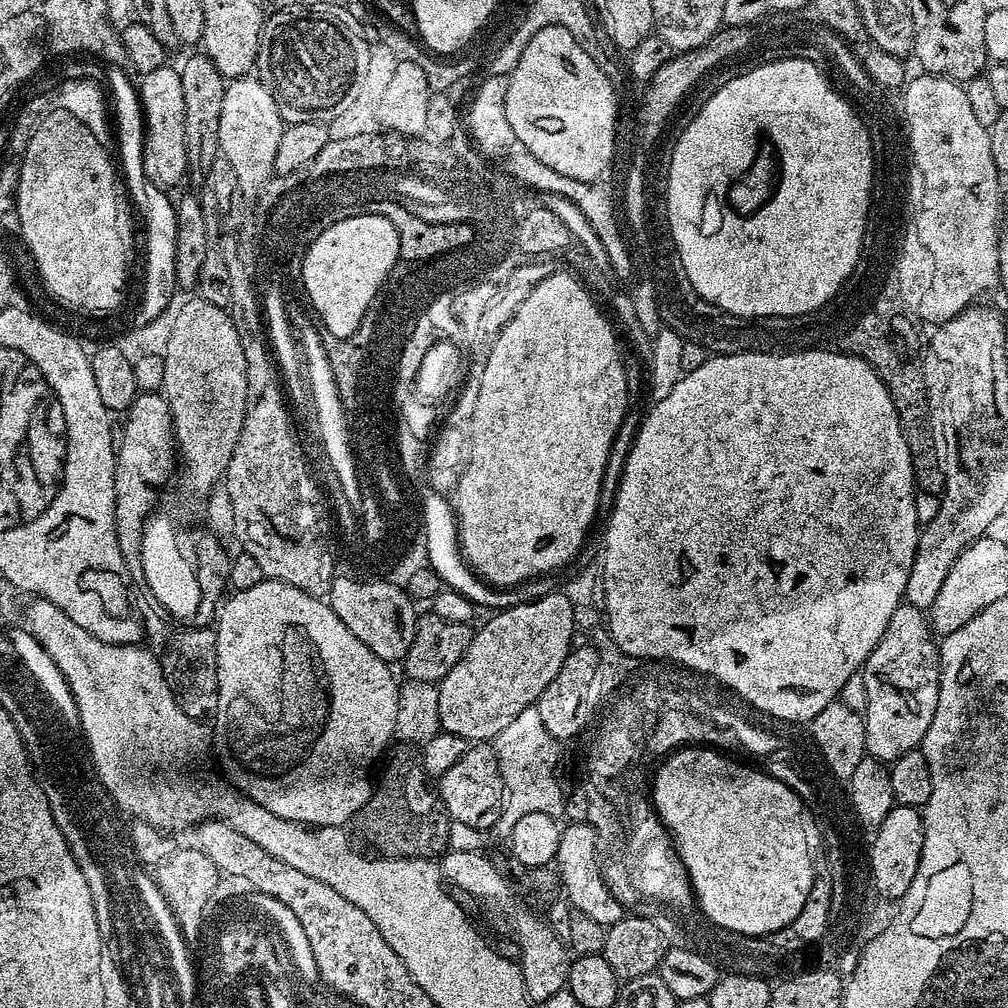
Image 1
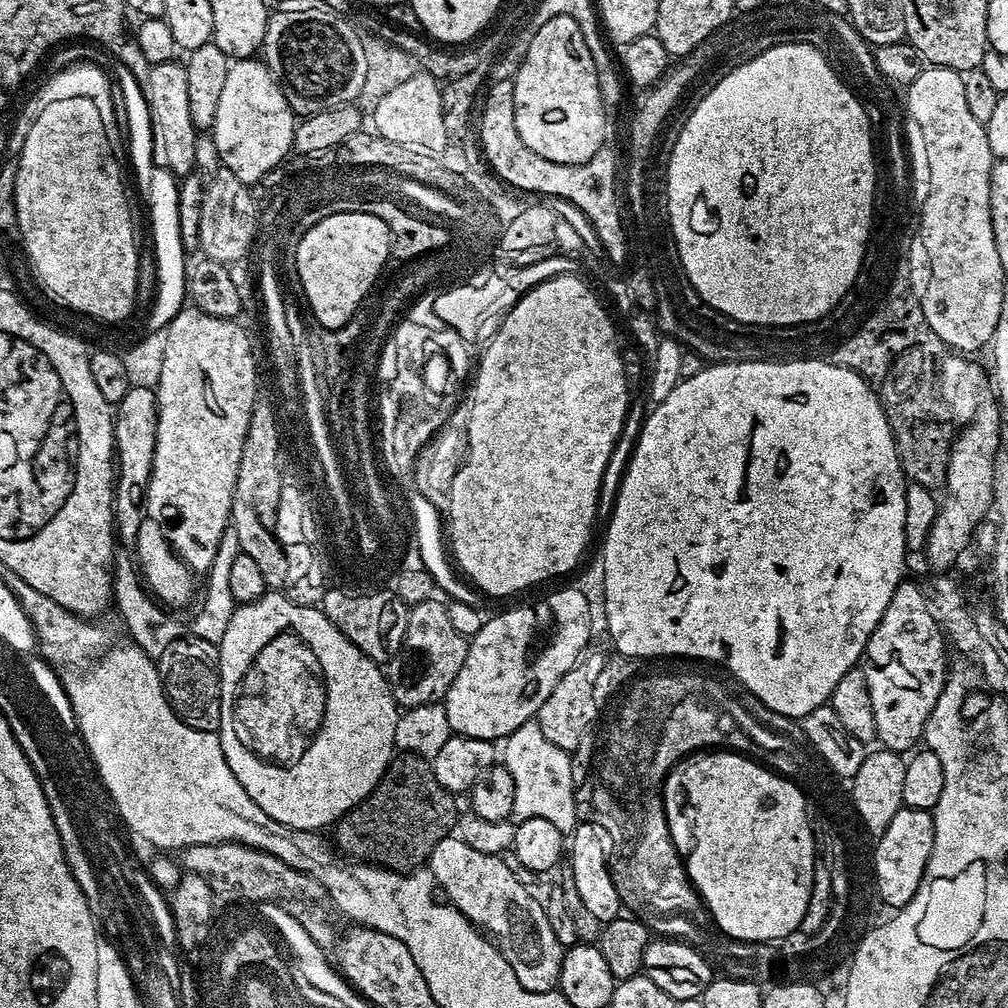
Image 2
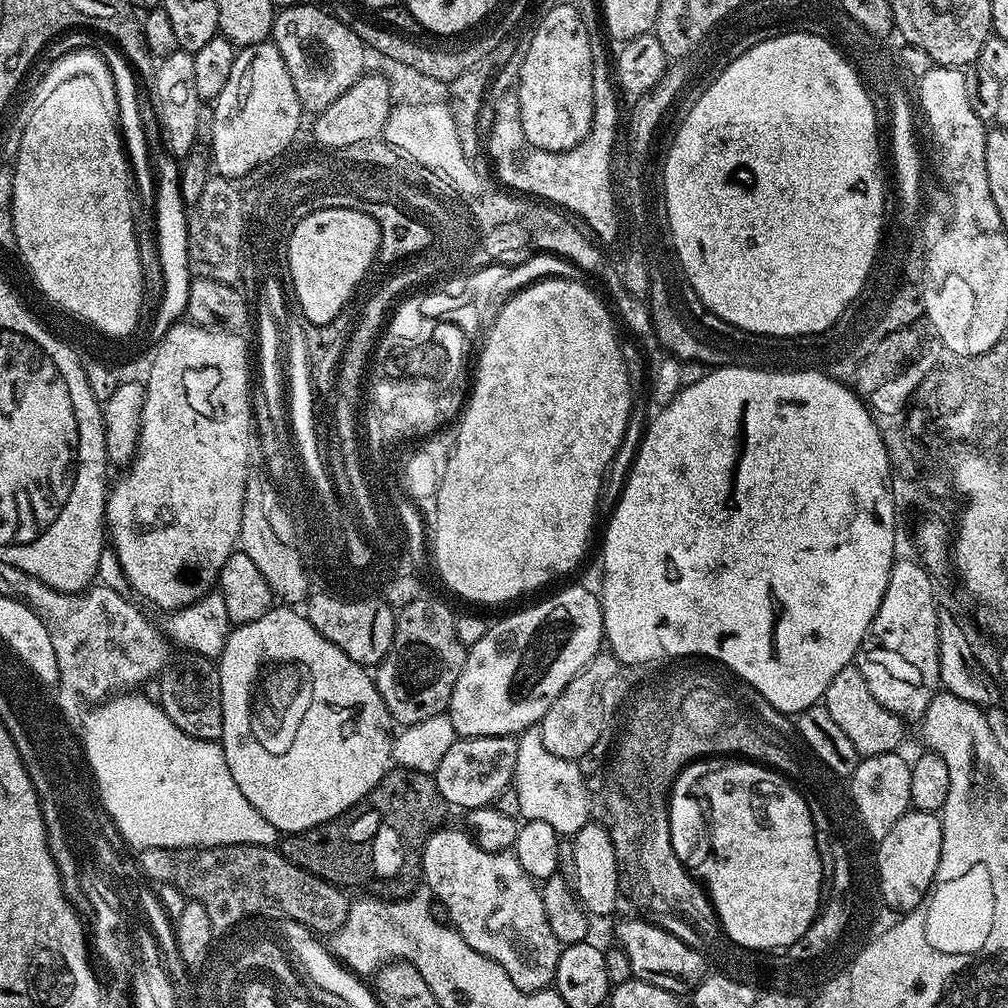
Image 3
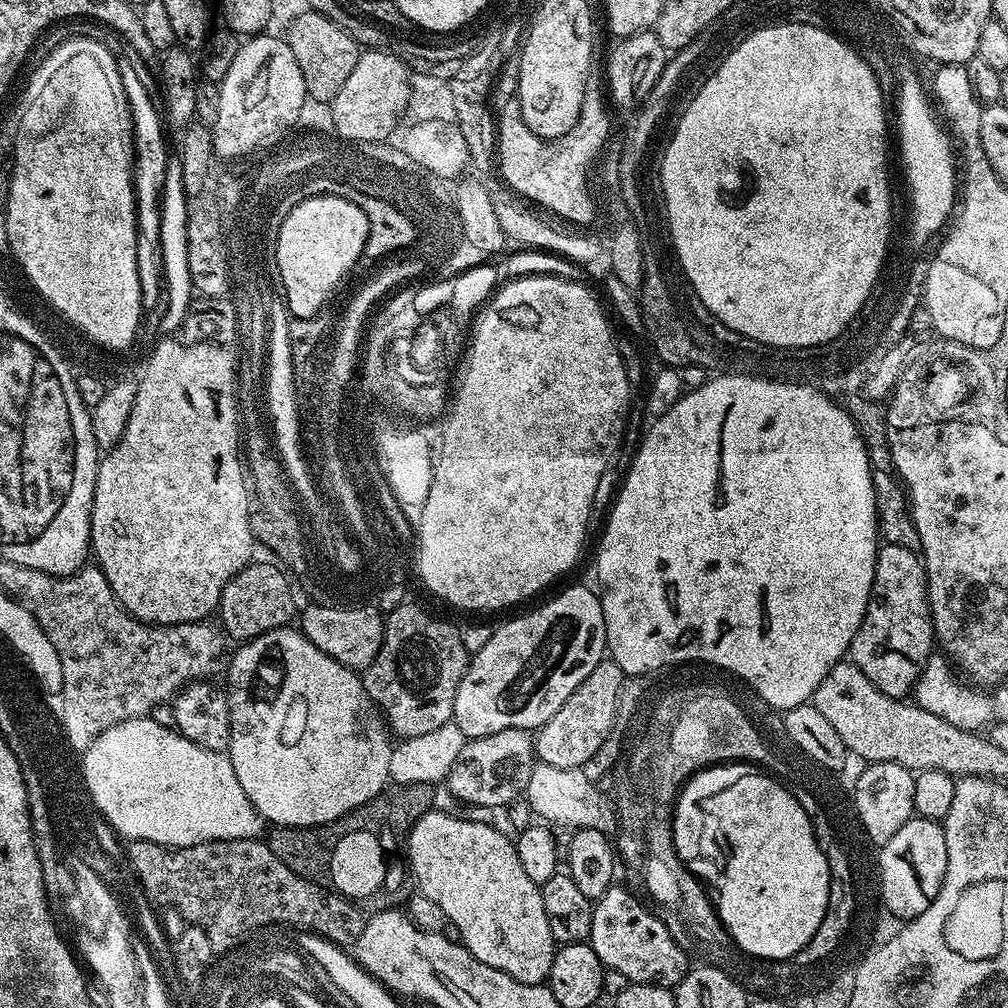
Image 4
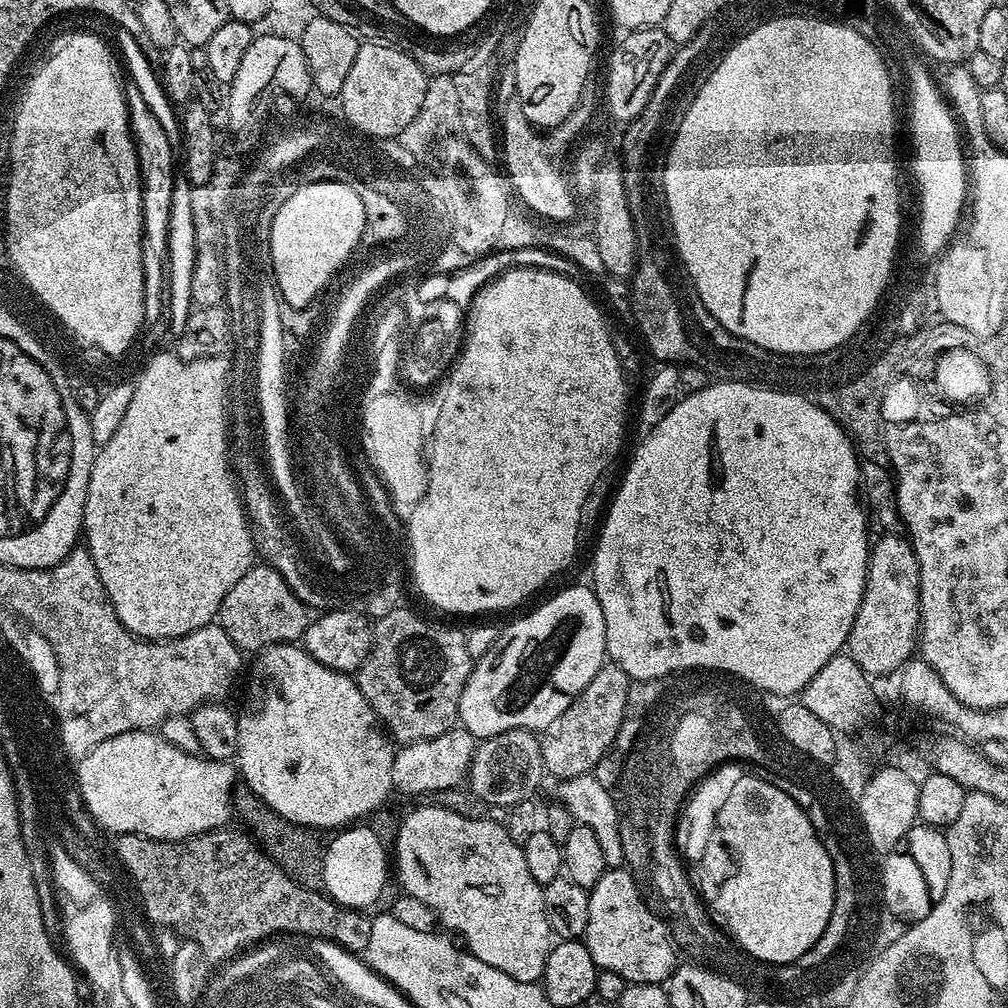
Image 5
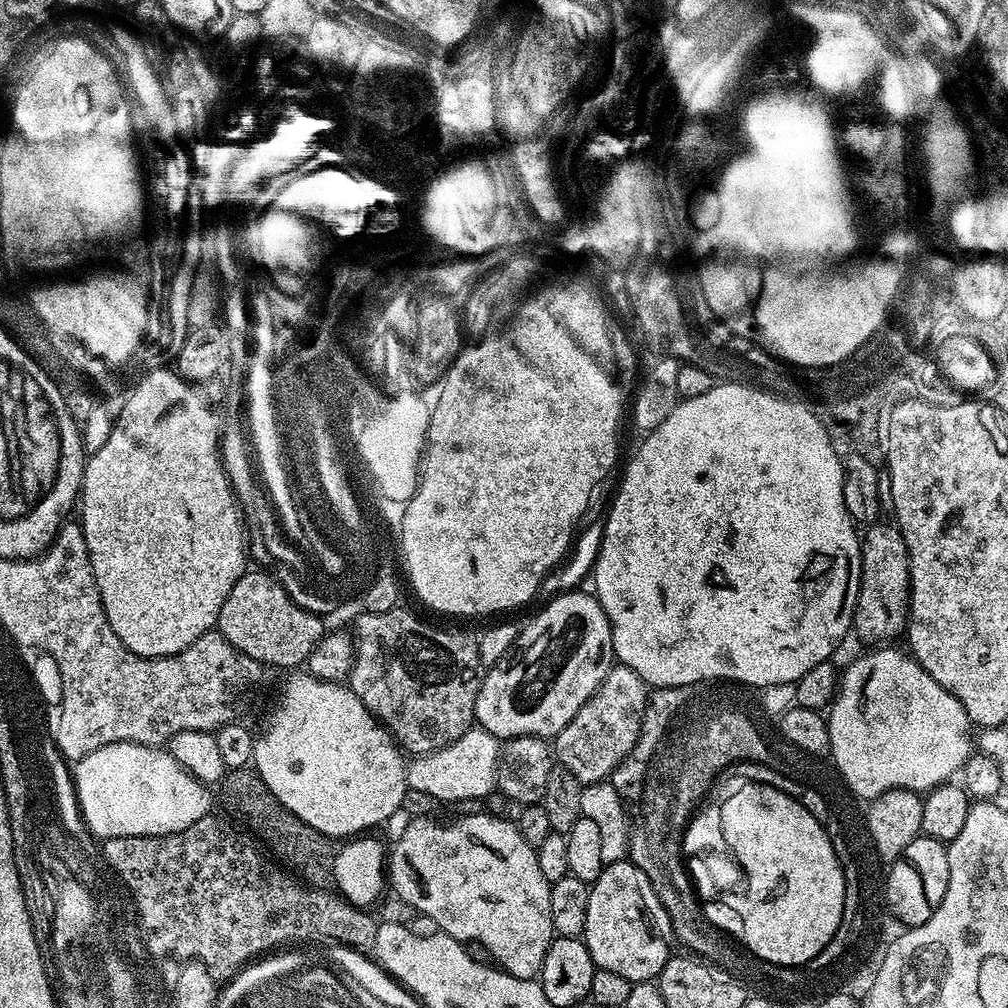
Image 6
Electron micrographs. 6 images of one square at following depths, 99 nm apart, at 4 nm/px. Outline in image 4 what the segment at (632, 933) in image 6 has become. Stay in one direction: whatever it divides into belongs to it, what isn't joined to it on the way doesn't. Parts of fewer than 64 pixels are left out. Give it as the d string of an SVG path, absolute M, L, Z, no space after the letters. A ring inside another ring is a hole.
M624 886L608 888L606 894L595 901L590 943L605 969L621 971L633 984L657 984L675 989L690 967L690 957L676 944L667 926Z

